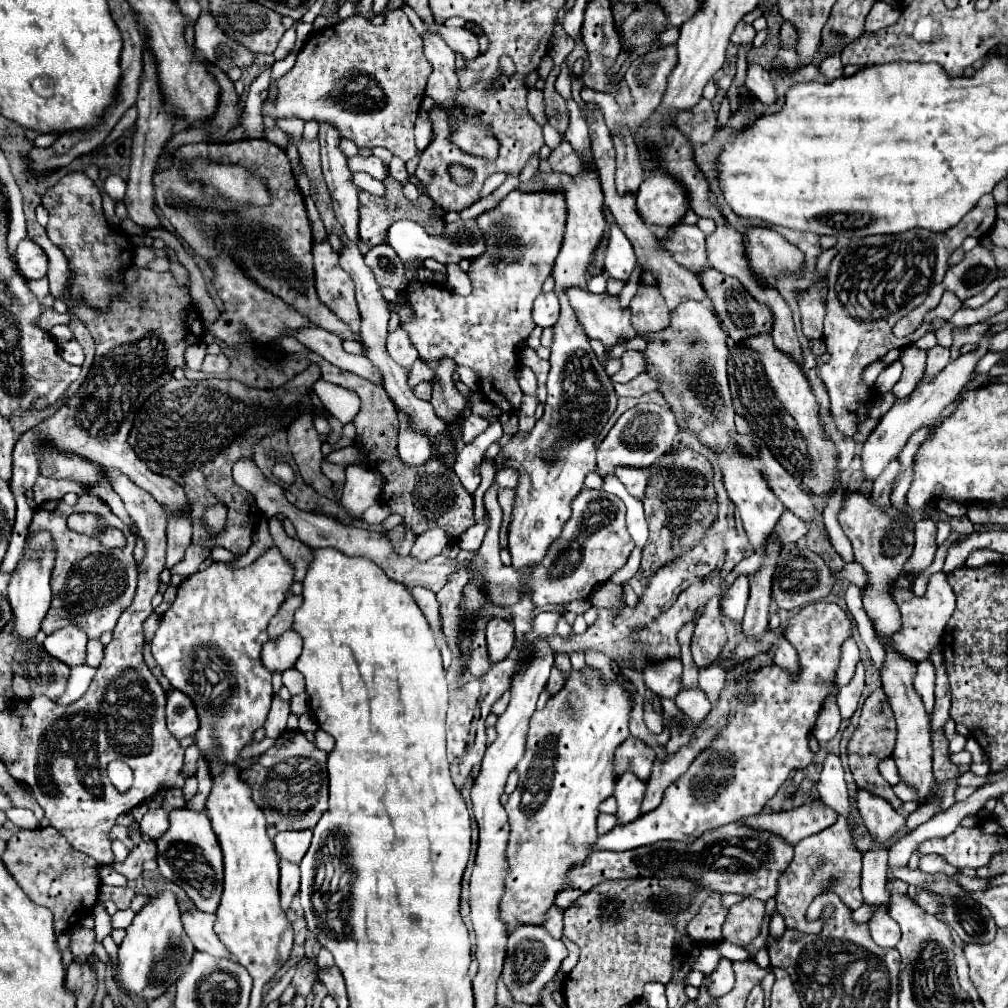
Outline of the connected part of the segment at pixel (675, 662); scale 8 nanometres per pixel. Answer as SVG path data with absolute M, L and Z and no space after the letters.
M669 659L659 665L649 665L643 671L645 685L663 699L675 699L681 691L683 665L679 659Z

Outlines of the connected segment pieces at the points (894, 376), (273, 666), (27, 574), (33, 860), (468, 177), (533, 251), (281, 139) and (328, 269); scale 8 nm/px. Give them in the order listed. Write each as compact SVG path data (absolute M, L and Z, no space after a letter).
M899 361L891 363L891 365L889 365L887 369L883 369L883 371L881 371L881 375L877 377L877 381L875 381L875 389L877 389L877 391L881 391L881 393L891 391L891 387L899 381L901 371L903 371L903 365L901 365Z
M285 631L277 639L269 639L263 645L261 661L269 671L285 671L293 667L297 655L301 653L301 635L297 631Z
M35 533L33 535L33 547L43 549L41 557L27 557L27 561L19 563L9 587L7 587L7 601L11 605L13 611L13 637L17 641L33 641L35 635L41 629L41 621L45 619L49 605L51 605L51 587L49 587L49 577L51 577L51 569L53 569L53 543L51 543L51 535L49 533Z
M21 829L9 841L7 849L1 855L5 867L15 877L15 881L23 887L23 891L37 903L47 907L55 917L55 933L65 933L83 917L91 915L93 905L97 903L99 887L101 887L101 869L93 857L75 851L63 835L53 829Z
M453 163L449 167L449 175L453 177L453 181L457 185L467 185L467 183L473 181L473 171L469 167L465 167L465 165L459 165L459 163Z
M519 189L511 191L497 207L483 211L475 217L479 231L485 241L485 253L481 257L471 259L469 279L473 285L471 295L461 297L439 283L411 281L405 289L405 303L389 301L389 311L399 315L401 327L409 333L409 341L419 351L419 359L423 363L431 363L443 359L447 355L455 355L455 363L461 367L469 367L477 373L479 389L485 389L485 399L489 399L503 413L515 413L521 407L523 391L519 389L515 363L519 363L519 345L527 341L535 323L531 319L531 307L535 295L541 293L545 279L551 275L555 257L563 243L565 231L565 197L549 195L549 193L521 193Z
M275 127L275 129L267 129L265 131L267 135L267 141L271 141L271 143L275 143L277 147L281 147L281 149L287 149L287 135L279 129L279 127Z
M329 241L313 243L315 261L315 289L321 299L349 329L359 335L359 311L355 301L355 283L349 273L339 267L339 253L333 251Z

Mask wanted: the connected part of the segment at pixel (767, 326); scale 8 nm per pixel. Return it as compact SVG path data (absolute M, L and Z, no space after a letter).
M709 267L709 269L701 271L699 281L701 281L705 293L709 295L709 301L711 301L711 305L713 305L715 313L719 315L723 327L727 329L727 333L729 333L729 337L731 337L733 341L741 341L741 339L745 339L745 337L749 337L749 335L757 335L757 333L765 333L765 331L769 333L769 331L771 331L771 325L773 325L771 311L769 311L765 305L761 307L761 305L745 291L745 287L743 287L735 277L729 277L729 275L725 275L725 273L721 273L721 271Z

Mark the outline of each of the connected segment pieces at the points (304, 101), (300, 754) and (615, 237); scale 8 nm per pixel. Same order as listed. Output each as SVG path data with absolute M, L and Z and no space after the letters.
M401 9L385 13L383 25L373 25L365 17L351 15L341 23L313 31L297 53L295 65L275 81L277 97L263 101L263 115L273 119L299 117L305 123L327 123L339 131L341 137L355 141L357 147L385 147L395 157L409 161L415 157L413 125L425 97L425 85L431 75L429 61L423 55L423 39Z
M283 731L283 733L279 735L277 743L275 743L269 751L265 751L265 753L261 755L261 759L259 759L253 767L245 769L241 775L243 775L247 781L251 781L251 785L253 785L253 801L255 801L255 803L263 809L263 813L267 815L267 831L269 831L269 833L275 833L275 827L277 827L279 831L285 831L285 829L313 829L315 823L317 823L317 819L319 819L319 815L327 809L327 753L321 751L321 749L317 749L301 731Z
M604 207L604 215L607 219L607 225L609 225L609 245L605 251L605 271L615 279L627 281L637 265L635 249L606 207Z

